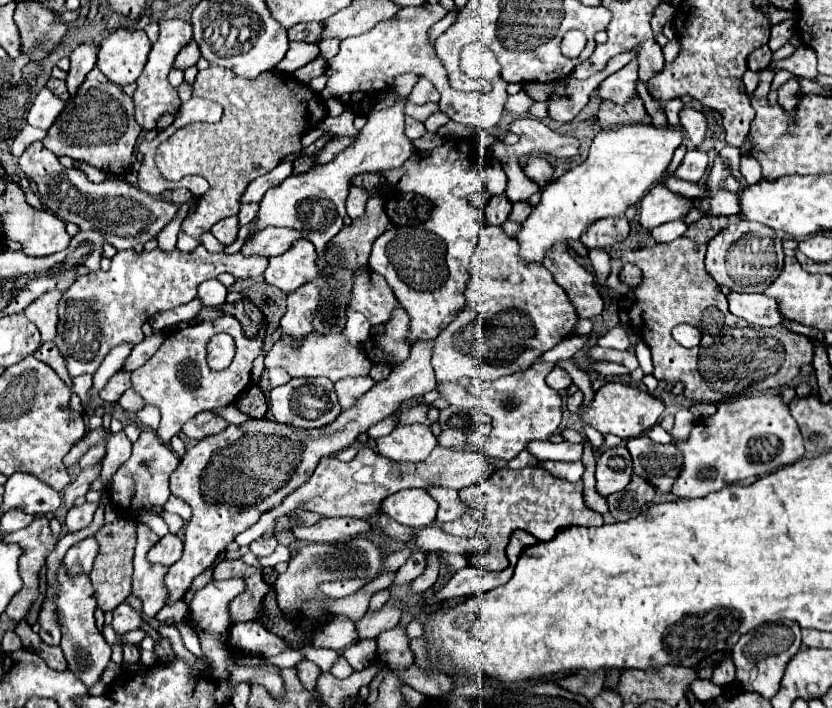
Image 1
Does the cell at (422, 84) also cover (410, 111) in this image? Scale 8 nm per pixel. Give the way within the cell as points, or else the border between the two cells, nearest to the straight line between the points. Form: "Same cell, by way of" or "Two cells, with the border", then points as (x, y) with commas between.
Two cells, with the border (406, 102), (411, 102), (414, 104), (426, 104), (429, 102), (438, 103)

